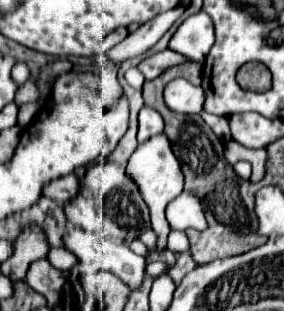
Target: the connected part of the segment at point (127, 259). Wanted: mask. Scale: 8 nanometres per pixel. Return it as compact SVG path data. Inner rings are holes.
M70 229L64 237L66 249L78 257L78 267L84 271L84 263L118 275L128 287L134 287L144 275L144 257L136 255L128 245L86 235L80 229Z

